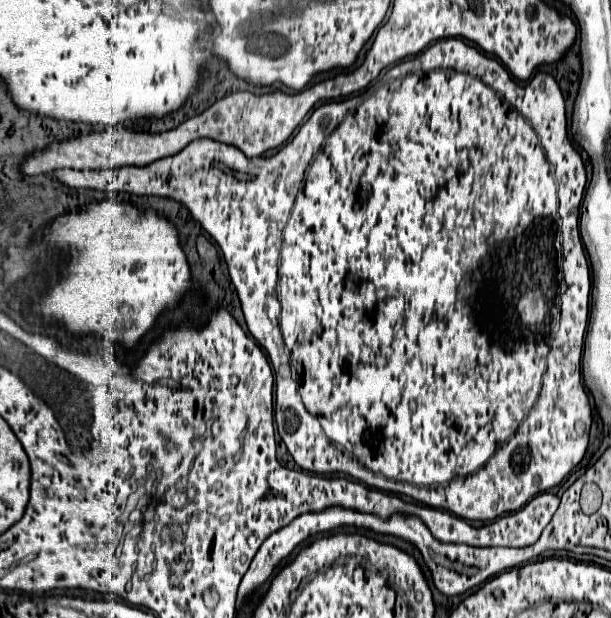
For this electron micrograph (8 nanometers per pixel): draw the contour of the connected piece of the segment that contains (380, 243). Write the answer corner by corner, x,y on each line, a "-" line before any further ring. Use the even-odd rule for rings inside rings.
461,38
441,39
431,44
423,54
395,64
387,70
387,74
371,84
366,93
368,94
363,96
363,100
359,100
359,96
353,98
353,106
357,108
351,108
351,98
325,102
309,116
309,120
297,130
297,134
271,156
247,158
237,146
203,138
203,140
191,142
175,158
163,158
141,168
123,166
115,170
87,170
87,172
63,168
63,170
55,170
53,176
59,182
73,188
93,188
93,190
105,190
105,192
111,190
111,192
129,192
137,196
173,198
175,202
181,202
191,212
191,216
215,238
215,242
223,250
225,262
229,266
231,282
239,294
247,328
251,336
257,340
257,344
267,352
271,368
275,372
275,424
281,440
285,442
297,466
301,466
307,472
319,472
319,474
343,472
353,476
359,482
365,482
367,486
373,486
379,490
403,492
431,508
449,510
451,514
463,520
481,520
481,522
495,520
497,516
505,512
519,510
539,492
545,492
561,484
563,478
567,478
569,472
583,460
587,450
589,428
591,428
590,399
593,396
587,389
588,398
585,394
583,380
581,380
581,360
589,320
592,272
578,229
581,198
583,198
583,190
587,188
586,184
589,183
585,166
579,152
569,140
571,120
565,116
563,94
555,78
551,74
537,72
527,82
527,86
521,86
509,76
509,72
495,58
485,56
483,52
479,52
475,46
467,44
-
325,116
343,116
343,124
339,124
339,128
335,128
335,132
331,132
327,140
321,128
321,120
-
281,232
283,232
283,260
279,260
-
553,306
559,306
557,332
553,330
553,318
551,318
553,316
551,310
555,310

